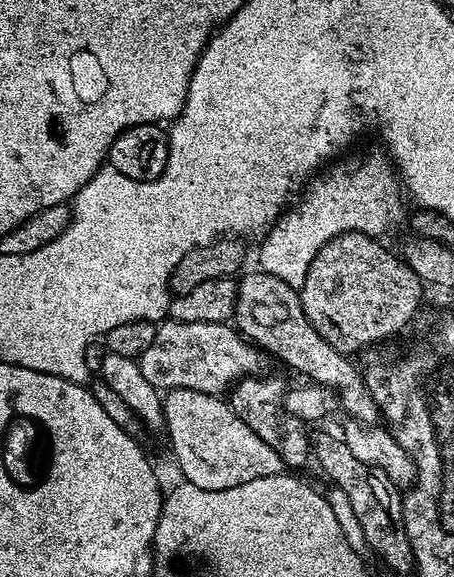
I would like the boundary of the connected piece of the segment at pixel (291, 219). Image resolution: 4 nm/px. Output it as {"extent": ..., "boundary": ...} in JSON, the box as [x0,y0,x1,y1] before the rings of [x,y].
{"extent":[258,157,405,288],"boundary":[[[386,157],[383,158],[369,159],[352,174],[347,166],[332,165],[314,175],[294,205],[280,213],[275,223],[262,235],[258,269],[269,276],[277,276],[277,280],[285,280],[285,284],[299,288],[302,287],[317,252],[329,240],[342,234],[383,236],[390,226],[397,225],[403,218],[405,190],[398,181],[383,182],[393,174],[392,163]]]}

